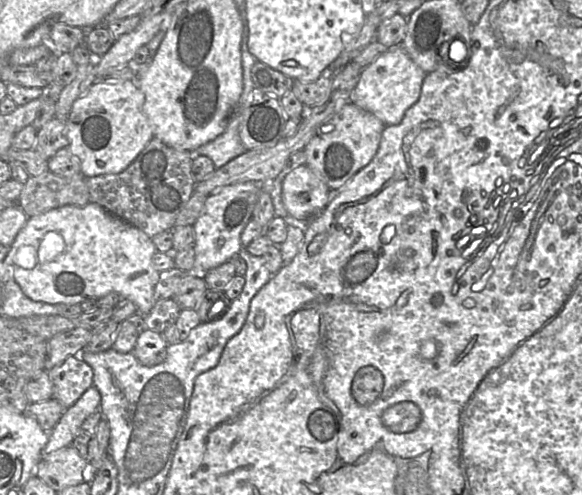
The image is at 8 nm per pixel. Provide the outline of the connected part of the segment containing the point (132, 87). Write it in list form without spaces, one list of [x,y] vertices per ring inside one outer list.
[[[134,79],[96,80],[72,105],[66,121],[69,150],[79,160],[81,173],[86,177],[117,174],[124,171],[154,137],[144,112],[145,95]]]

